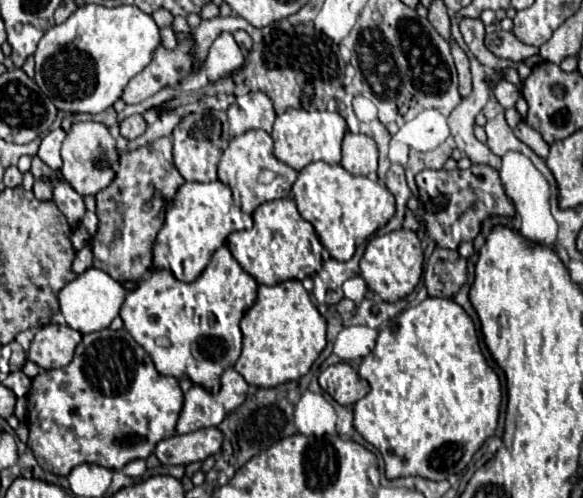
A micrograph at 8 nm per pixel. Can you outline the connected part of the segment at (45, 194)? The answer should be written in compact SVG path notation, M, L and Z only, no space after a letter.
M36 180L36 182L34 182L34 196L36 196L38 200L50 200L50 198L52 198L52 188L50 188L50 184L44 182L44 180Z

